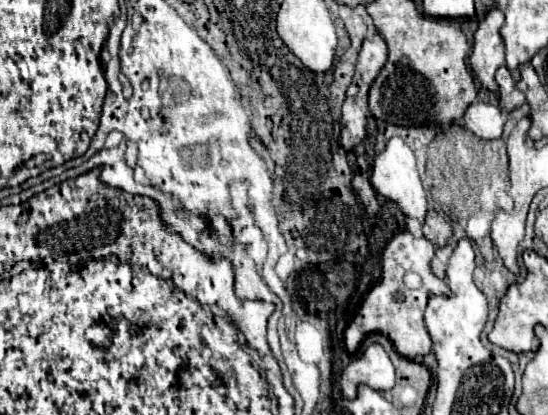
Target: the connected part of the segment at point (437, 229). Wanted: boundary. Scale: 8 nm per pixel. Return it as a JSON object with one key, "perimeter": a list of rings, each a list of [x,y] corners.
{"perimeter":[[[430,210],[430,212],[426,214],[422,232],[424,232],[424,236],[426,236],[436,248],[442,248],[442,246],[446,246],[448,238],[452,236],[452,226],[450,226],[436,210]]]}

